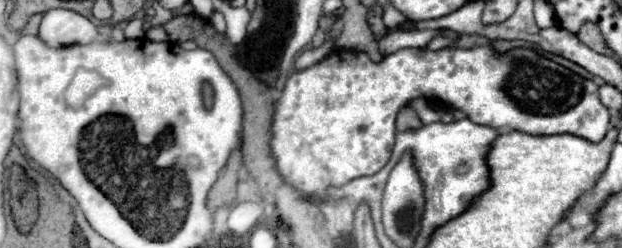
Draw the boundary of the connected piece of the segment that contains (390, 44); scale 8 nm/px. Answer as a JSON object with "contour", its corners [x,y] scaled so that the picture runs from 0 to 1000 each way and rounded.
{"contour":[[[632,121],[609,161],[609,202],[616,226],[622,226],[645,194],[683,194],[686,169],[703,137],[706,121]]]}

